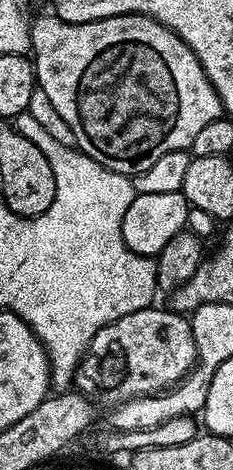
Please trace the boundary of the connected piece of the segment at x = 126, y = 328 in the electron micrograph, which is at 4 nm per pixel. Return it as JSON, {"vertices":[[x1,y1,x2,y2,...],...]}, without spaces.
{"vertices":[[150,306,127,314,109,325,103,326,89,343,75,377,76,391,92,398,98,405,114,406,127,399,140,396,156,396,180,384,198,363,195,334,190,321,180,312,168,307]]}

